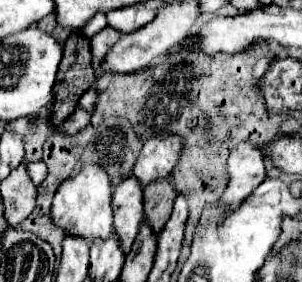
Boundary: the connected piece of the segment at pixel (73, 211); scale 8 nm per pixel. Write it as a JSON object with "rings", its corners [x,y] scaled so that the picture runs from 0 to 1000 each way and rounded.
{"rings":[[[285,582],[252,624],[219,631],[172,709],[179,787],[232,830],[265,830],[291,851],[358,844],[371,830],[371,645],[331,582]]]}

